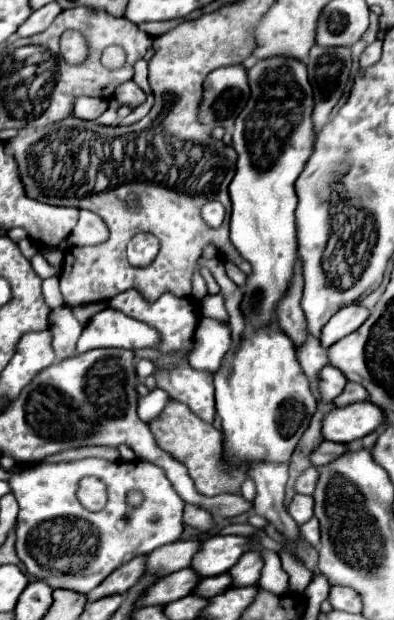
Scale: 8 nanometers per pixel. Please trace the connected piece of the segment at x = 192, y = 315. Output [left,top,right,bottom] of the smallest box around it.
[107,290,199,352]

